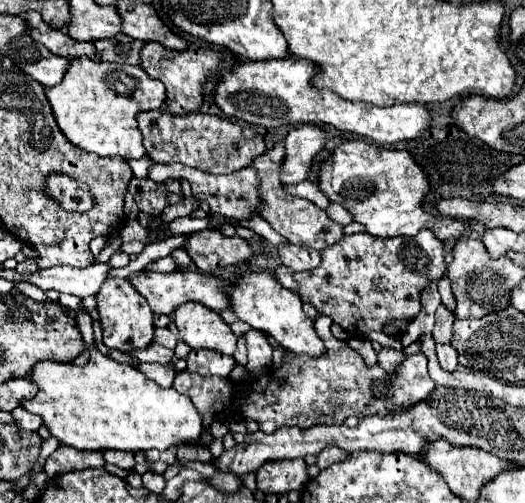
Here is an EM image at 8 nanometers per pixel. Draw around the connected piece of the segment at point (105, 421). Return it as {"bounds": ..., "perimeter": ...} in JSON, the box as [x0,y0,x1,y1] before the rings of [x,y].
{"bounds":[20,349,202,451],"perimeter":[[[96,349],[92,351],[90,361],[84,367],[78,367],[74,363],[42,361],[42,363],[36,363],[28,379],[38,385],[38,393],[36,397],[22,401],[20,407],[38,415],[44,427],[48,427],[48,431],[62,445],[68,445],[80,451],[84,449],[88,451],[96,451],[96,449],[120,449],[120,451],[158,449],[158,451],[164,451],[188,439],[196,441],[202,433],[202,417],[200,413],[196,413],[196,407],[186,395],[180,395],[176,389],[158,387],[158,383],[150,381],[140,369],[130,367],[126,363],[118,363],[102,355]]]}

